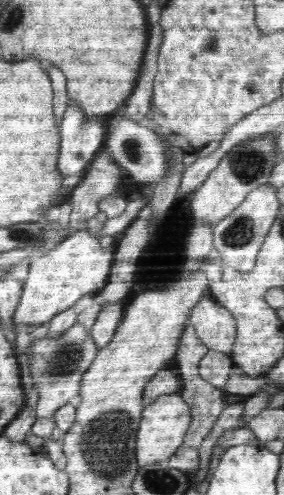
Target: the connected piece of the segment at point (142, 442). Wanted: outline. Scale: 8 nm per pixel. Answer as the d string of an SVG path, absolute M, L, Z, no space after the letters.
M178 393L161 395L154 403L144 407L136 438L136 462L138 467L172 458L183 442L191 422L191 408Z

